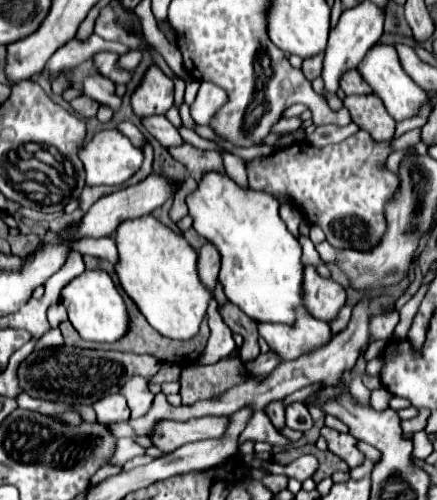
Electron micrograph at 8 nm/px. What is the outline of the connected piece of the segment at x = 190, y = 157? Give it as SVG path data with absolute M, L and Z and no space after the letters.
M189 143L177 145L175 149L167 149L167 151L171 153L173 159L183 163L187 167L189 175L195 177L197 181L207 171L223 171L223 161L217 151L201 151Z

